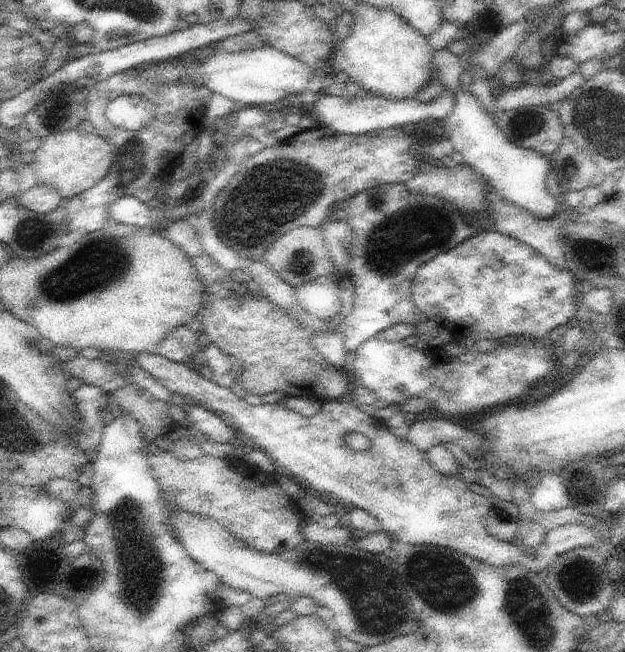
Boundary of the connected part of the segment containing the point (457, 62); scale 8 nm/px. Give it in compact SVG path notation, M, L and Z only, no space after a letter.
M445 47L435 51L434 62L438 82L442 84L444 90L450 90L454 94L454 110L450 116L442 120L442 126L444 125L445 132L448 132L453 150L460 152L464 162L474 171L478 171L487 184L496 188L504 200L524 206L536 218L550 220L556 214L559 204L559 198L550 194L546 187L548 174L553 171L552 158L512 144L496 124L496 118L488 114L486 107L472 93L471 88L462 89L460 79L464 69L462 57Z

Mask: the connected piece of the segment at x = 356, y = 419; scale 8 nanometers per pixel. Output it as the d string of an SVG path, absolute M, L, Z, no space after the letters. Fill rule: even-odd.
M144 352L133 357L140 368L143 368L170 392L178 392L189 401L225 417L236 430L241 430L252 438L256 447L270 456L282 473L304 485L311 495L322 497L324 494L334 500L352 504L352 506L373 515L380 522L382 529L394 538L395 543L407 542L413 545L425 543L456 550L461 554L472 556L475 560L499 568L519 565L534 573L546 572L547 558L538 554L530 554L514 542L500 541L487 532L486 514L490 510L493 499L472 492L469 488L470 484L466 482L461 473L445 477L444 474L436 472L428 460L427 452L418 450L408 439L402 440L392 434L384 421L368 415L362 411L362 408L352 405L350 399L326 401L320 412L308 417L278 403L263 402L259 405L252 405L235 395L235 390L216 384L210 377L200 372L196 365L180 364L168 360L160 353ZM346 431L360 432L360 434L366 435L371 442L370 448L364 451L354 450L346 442L344 436Z

